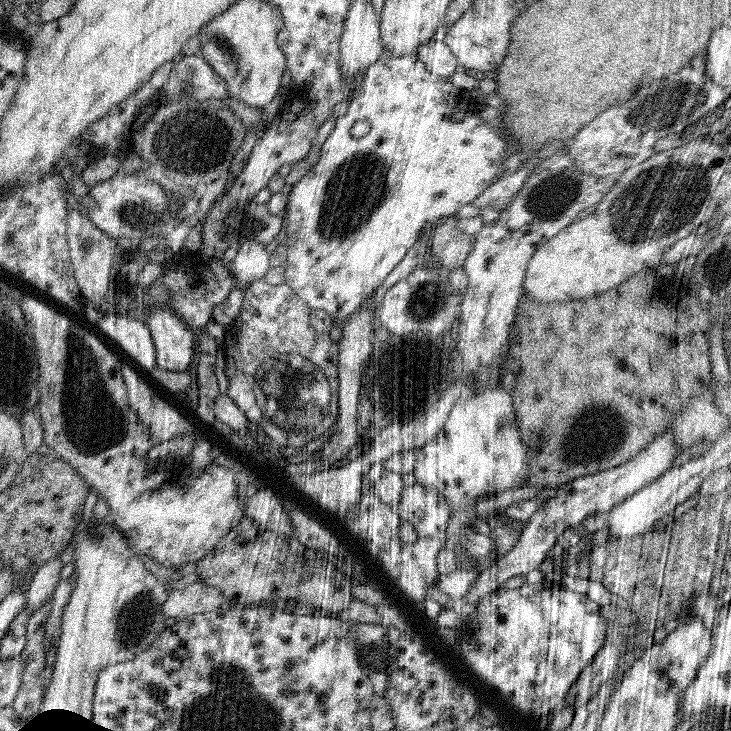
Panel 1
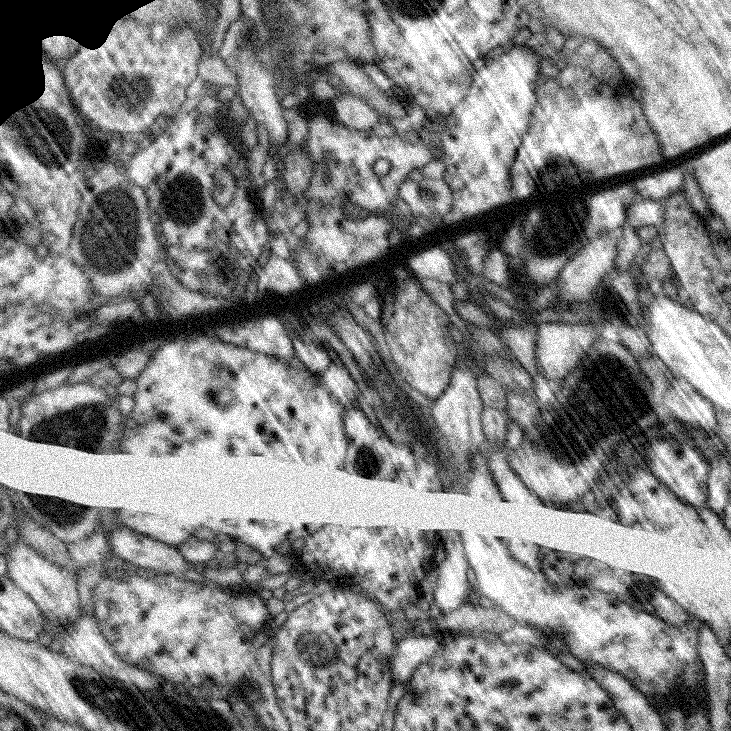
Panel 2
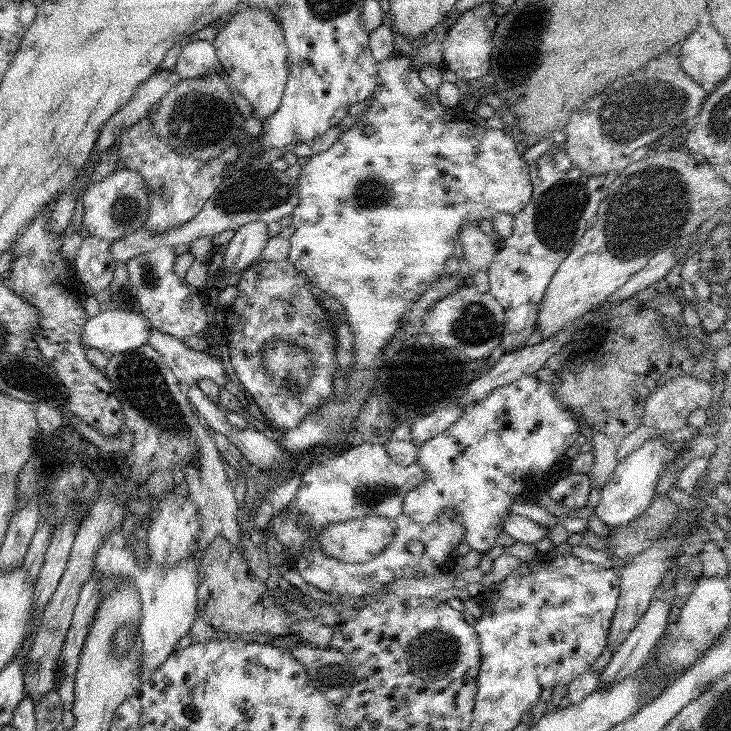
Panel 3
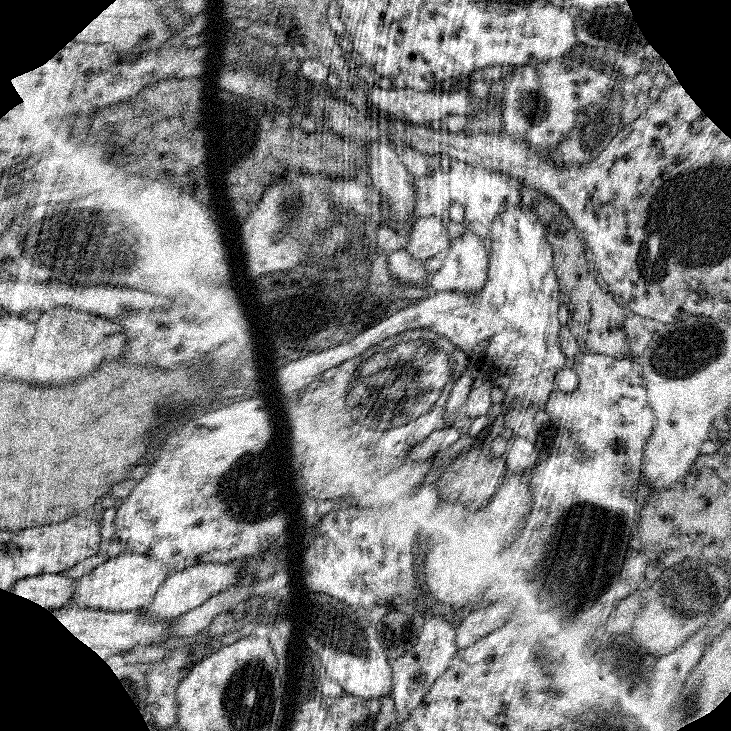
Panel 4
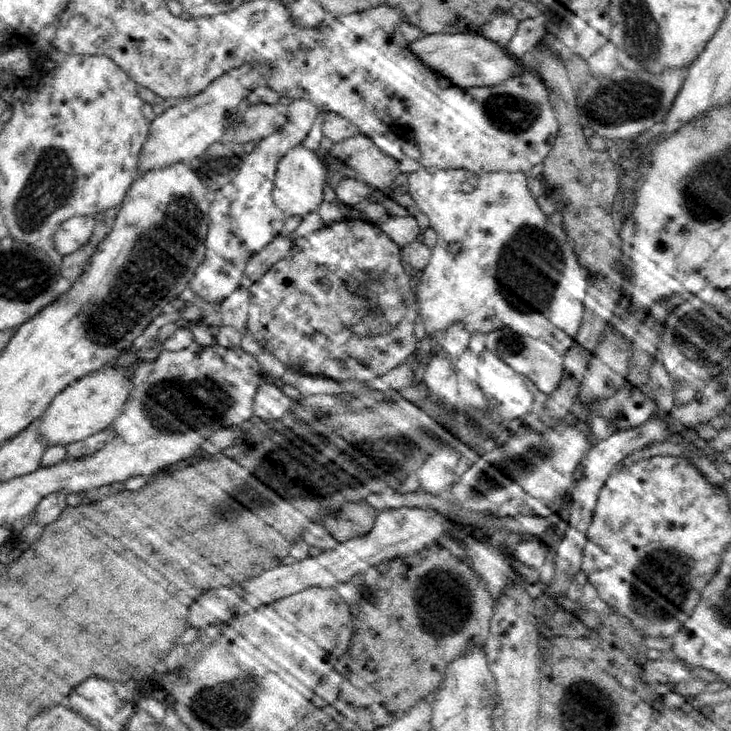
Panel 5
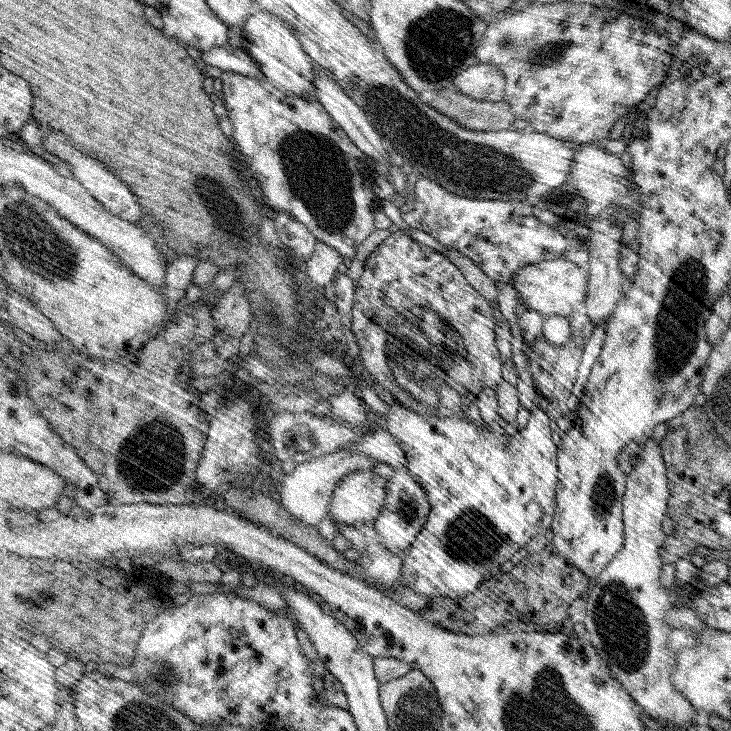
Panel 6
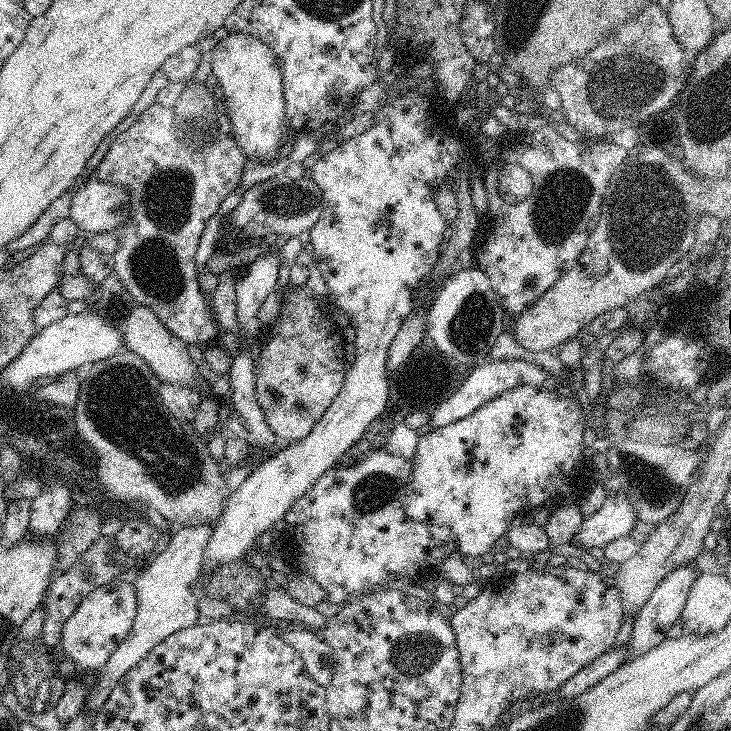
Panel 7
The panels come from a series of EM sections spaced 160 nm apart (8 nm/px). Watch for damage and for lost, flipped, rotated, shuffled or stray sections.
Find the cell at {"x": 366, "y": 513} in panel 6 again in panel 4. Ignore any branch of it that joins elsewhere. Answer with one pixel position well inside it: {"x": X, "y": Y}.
{"x": 431, "y": 236}

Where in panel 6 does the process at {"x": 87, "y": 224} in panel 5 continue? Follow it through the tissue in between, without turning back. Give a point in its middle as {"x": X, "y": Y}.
{"x": 481, "y": 81}

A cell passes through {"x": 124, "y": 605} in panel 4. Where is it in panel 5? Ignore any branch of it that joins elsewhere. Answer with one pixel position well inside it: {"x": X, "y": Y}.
{"x": 82, "y": 409}

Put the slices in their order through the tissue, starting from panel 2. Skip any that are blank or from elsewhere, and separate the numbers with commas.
2, 7, 3, 1, 4, 6, 5

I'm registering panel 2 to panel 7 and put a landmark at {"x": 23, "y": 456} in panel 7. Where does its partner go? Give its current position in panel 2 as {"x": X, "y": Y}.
{"x": 720, "y": 455}

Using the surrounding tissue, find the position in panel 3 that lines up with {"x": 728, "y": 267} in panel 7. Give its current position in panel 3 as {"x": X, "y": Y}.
{"x": 718, "y": 251}

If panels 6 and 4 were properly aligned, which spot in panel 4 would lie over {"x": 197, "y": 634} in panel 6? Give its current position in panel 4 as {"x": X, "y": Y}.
{"x": 365, "y": 8}

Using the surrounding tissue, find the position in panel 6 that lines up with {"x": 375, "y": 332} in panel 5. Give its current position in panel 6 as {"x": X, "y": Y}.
{"x": 402, "y": 360}

